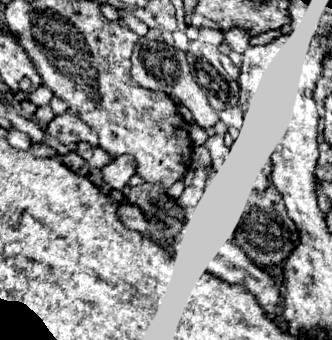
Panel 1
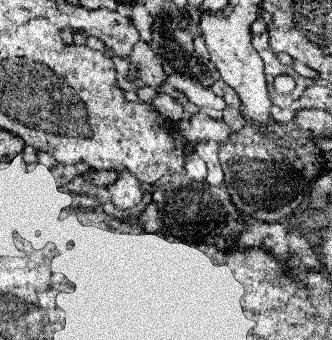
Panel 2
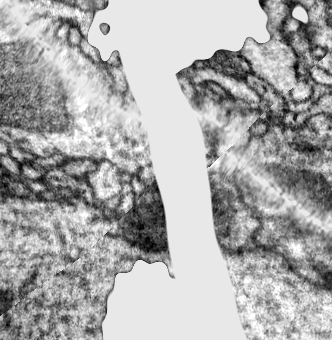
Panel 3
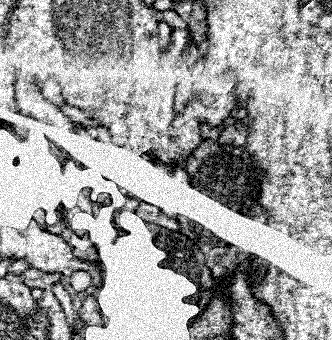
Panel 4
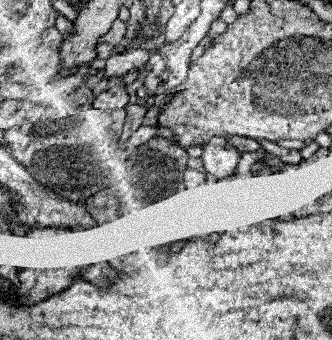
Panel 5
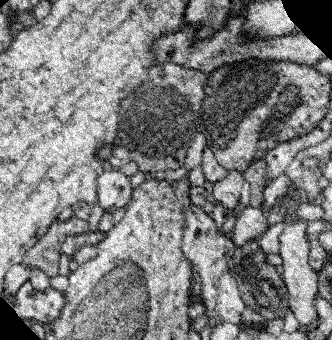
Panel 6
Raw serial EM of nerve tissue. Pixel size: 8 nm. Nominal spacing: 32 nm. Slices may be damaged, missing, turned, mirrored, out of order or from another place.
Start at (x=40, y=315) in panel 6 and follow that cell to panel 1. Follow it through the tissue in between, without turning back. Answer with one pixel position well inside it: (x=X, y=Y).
(x=13, y=68)

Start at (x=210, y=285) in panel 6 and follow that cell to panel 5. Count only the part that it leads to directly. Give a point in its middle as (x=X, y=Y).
(x=169, y=65)

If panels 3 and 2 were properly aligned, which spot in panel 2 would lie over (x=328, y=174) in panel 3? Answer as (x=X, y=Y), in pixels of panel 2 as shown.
(x=310, y=166)

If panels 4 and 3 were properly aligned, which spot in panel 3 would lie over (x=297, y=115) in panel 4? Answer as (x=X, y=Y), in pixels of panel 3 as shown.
(x=90, y=278)

